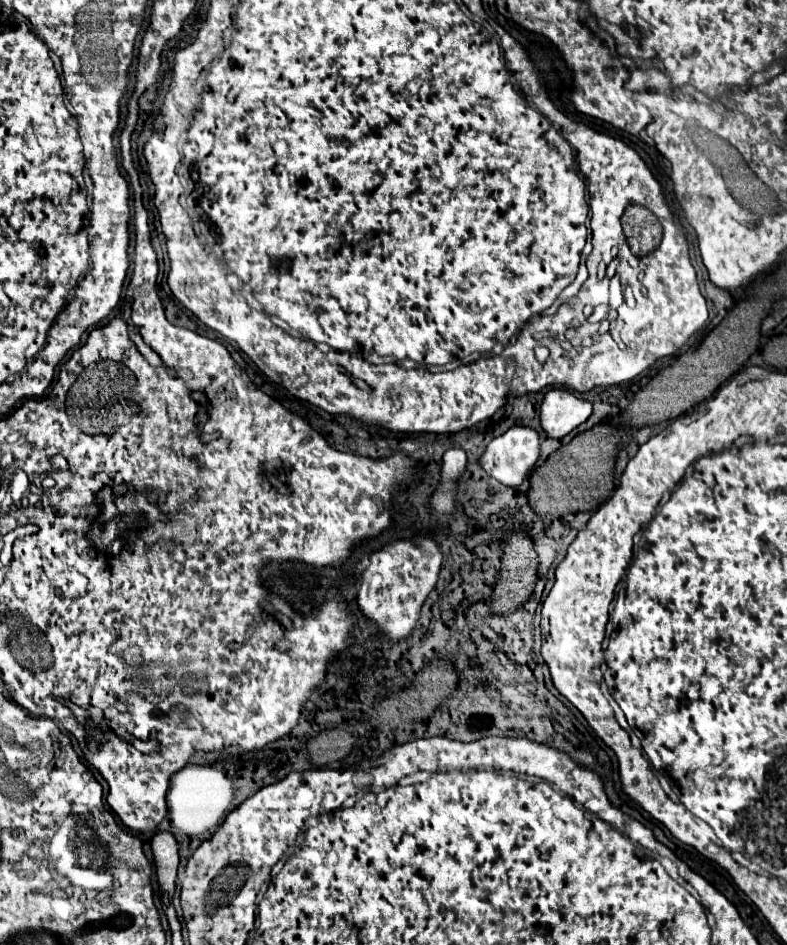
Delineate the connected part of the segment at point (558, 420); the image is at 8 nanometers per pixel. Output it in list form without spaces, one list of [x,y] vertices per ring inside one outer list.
[[[552,389],[546,393],[540,407],[540,425],[552,439],[562,439],[578,425],[582,425],[592,413],[592,403],[576,397],[574,393]]]

